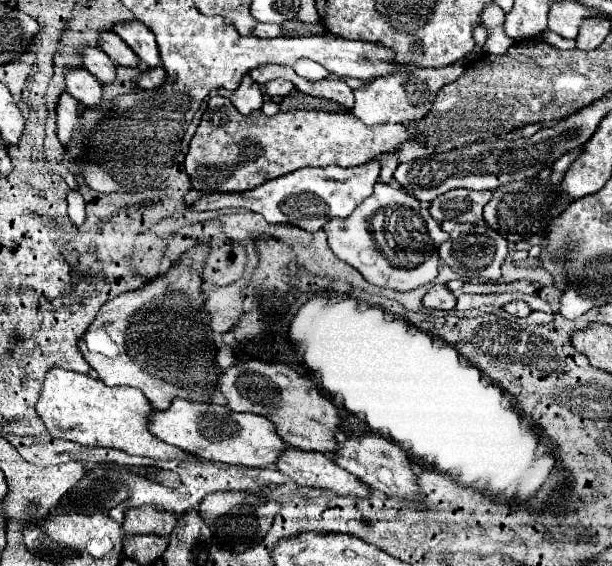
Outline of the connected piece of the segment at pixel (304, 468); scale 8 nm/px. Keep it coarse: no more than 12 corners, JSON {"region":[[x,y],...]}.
{"region":[[288,448],[276,468],[300,486],[368,498],[330,454]]}

